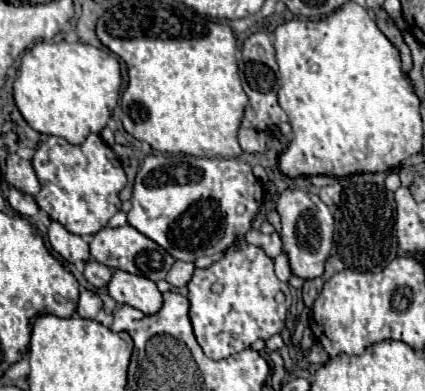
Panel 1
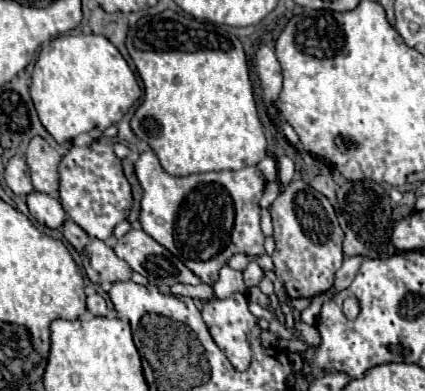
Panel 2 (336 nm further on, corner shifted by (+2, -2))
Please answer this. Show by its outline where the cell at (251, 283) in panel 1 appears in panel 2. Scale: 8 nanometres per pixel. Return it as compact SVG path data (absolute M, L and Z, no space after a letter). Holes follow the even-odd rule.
M233 294L231 298L225 300L209 300L203 304L203 320L215 340L215 344L223 350L223 354L229 358L229 362L237 370L247 370L251 364L251 346L249 346L249 336L251 328L257 324L257 318L249 312L247 298L243 294Z

